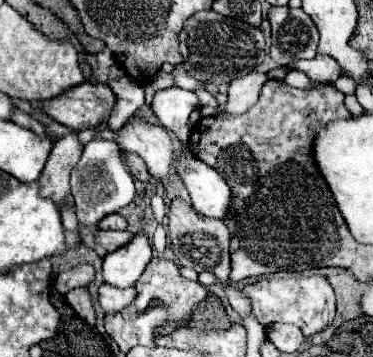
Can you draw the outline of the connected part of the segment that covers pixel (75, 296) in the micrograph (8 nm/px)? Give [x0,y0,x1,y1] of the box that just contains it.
[65,288,95,324]

